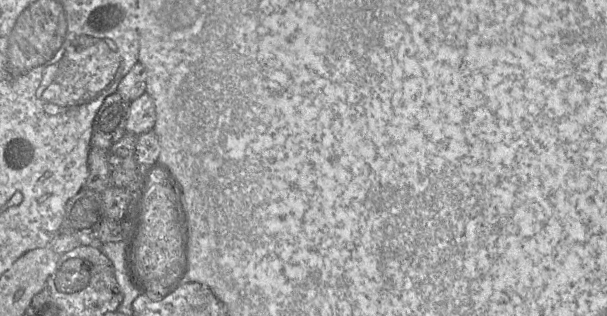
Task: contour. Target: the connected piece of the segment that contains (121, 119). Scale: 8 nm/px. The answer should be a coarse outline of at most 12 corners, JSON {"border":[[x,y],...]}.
{"border":[[104,99],[93,121],[92,147],[109,150],[126,133],[130,102]]}

